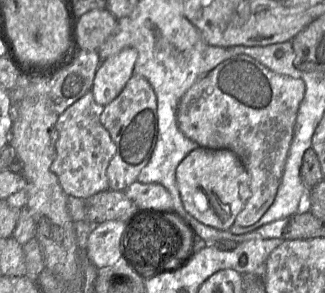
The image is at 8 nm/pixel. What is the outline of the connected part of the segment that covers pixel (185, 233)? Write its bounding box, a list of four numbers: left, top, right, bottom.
[121,209,194,271]

